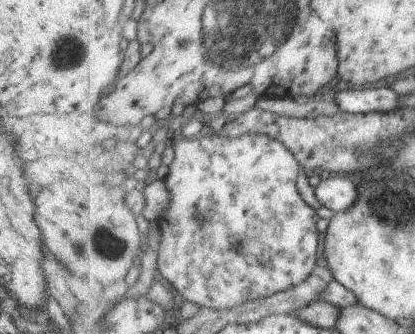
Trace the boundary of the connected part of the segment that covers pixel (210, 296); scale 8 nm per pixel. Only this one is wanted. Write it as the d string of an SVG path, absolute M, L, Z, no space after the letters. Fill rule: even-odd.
M204 130L192 137L180 137L172 143L175 158L169 165L170 172L165 178L167 187L172 193L171 203L166 212L160 217L158 225L161 229L161 239L158 248L157 277L163 277L168 285L171 285L184 300L192 301L201 308L231 309L235 306L252 303L258 299L271 298L272 295L298 286L307 281L307 278L316 269L317 251L319 251L319 229L317 221L319 215L313 207L309 207L297 189L297 179L301 165L296 155L279 139L273 139L270 135L261 135L247 132L245 135L234 138L217 135L216 132Z

